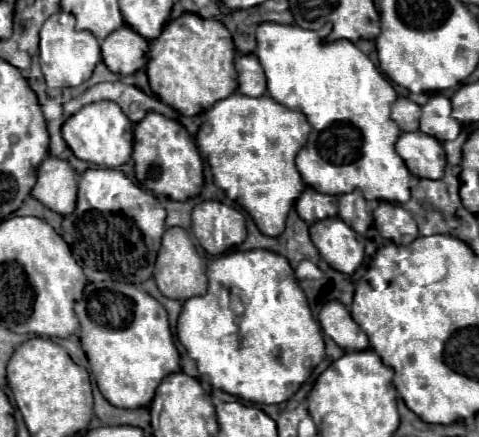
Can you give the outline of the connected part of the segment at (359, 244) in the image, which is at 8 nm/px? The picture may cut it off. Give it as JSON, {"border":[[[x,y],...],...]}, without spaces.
{"border":[[[339,217],[313,223],[311,239],[321,257],[345,275],[351,275],[363,263],[365,247],[362,237]]]}

